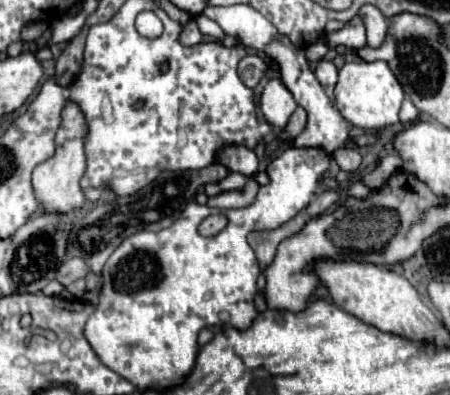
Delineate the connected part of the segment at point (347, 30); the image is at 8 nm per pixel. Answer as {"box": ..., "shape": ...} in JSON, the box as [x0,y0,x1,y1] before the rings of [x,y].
{"box":[327,16,365,50],"shape":[[[357,16],[353,20],[349,20],[341,30],[327,34],[329,50],[333,50],[339,44],[343,44],[347,48],[363,48],[365,46],[365,26],[363,26],[363,22],[359,22]]]}

